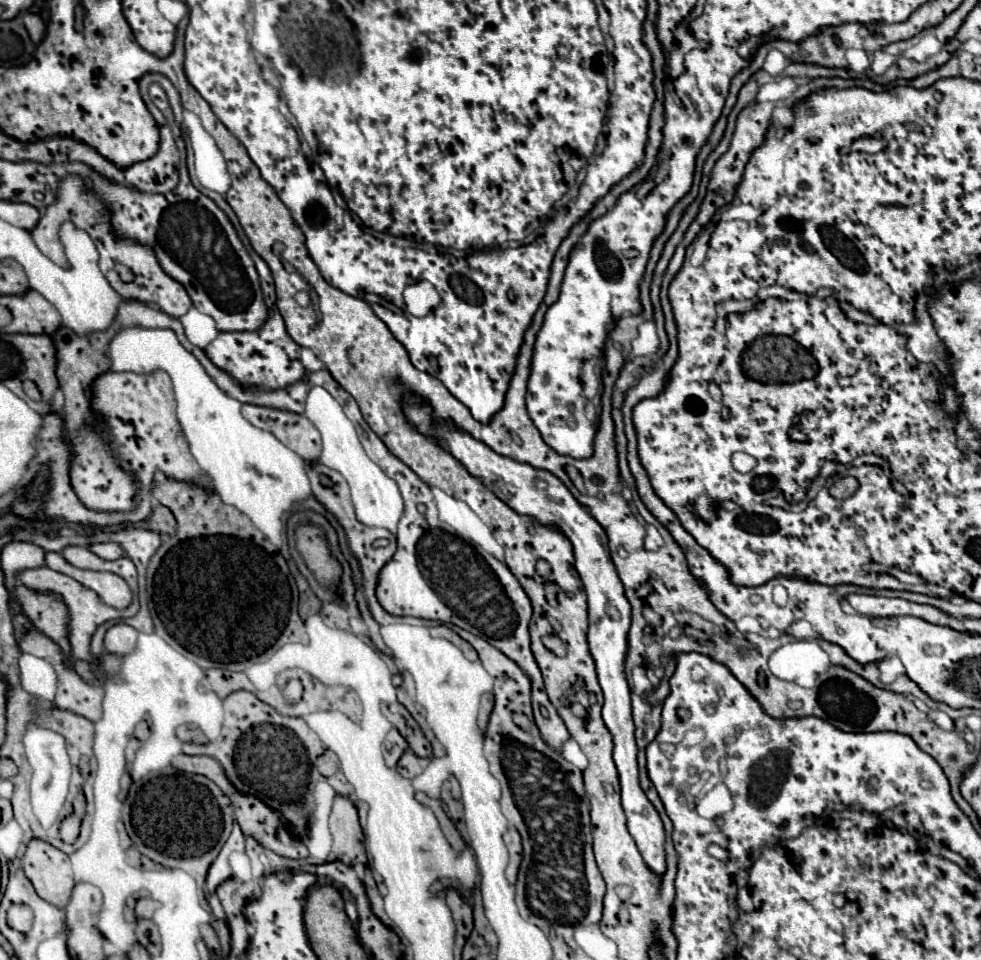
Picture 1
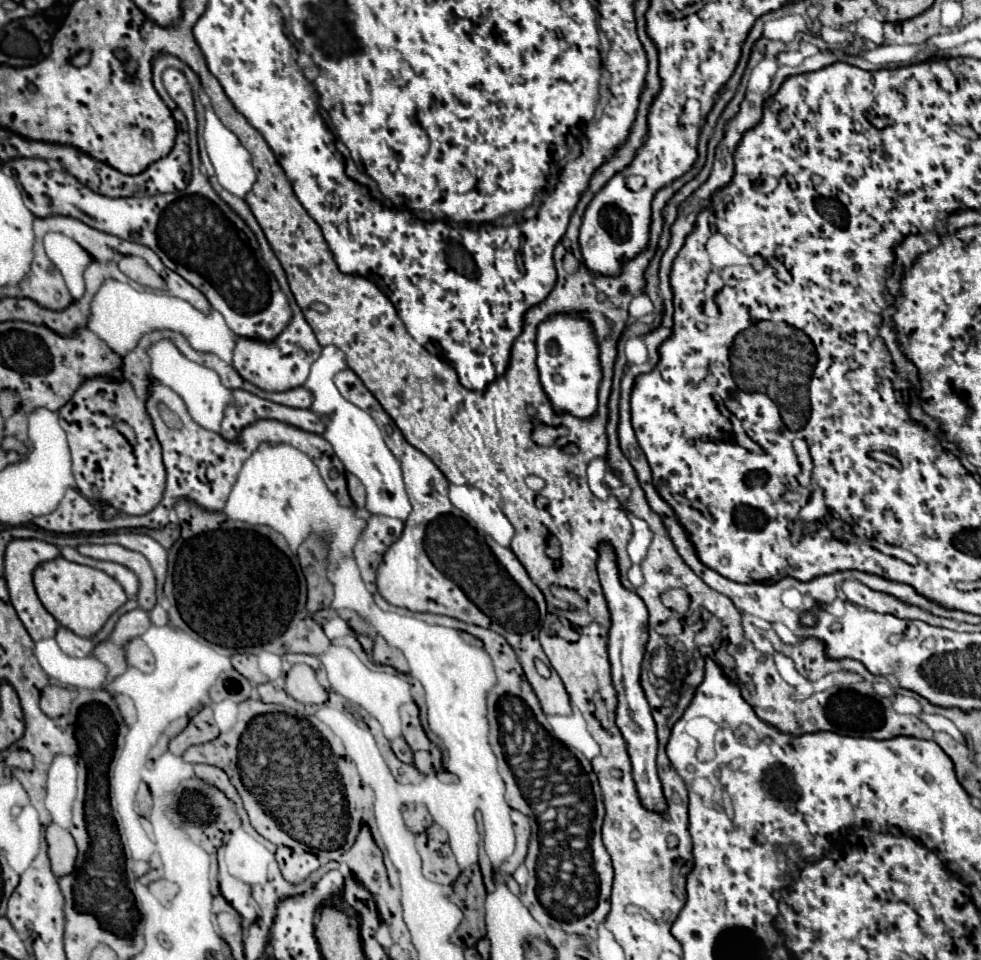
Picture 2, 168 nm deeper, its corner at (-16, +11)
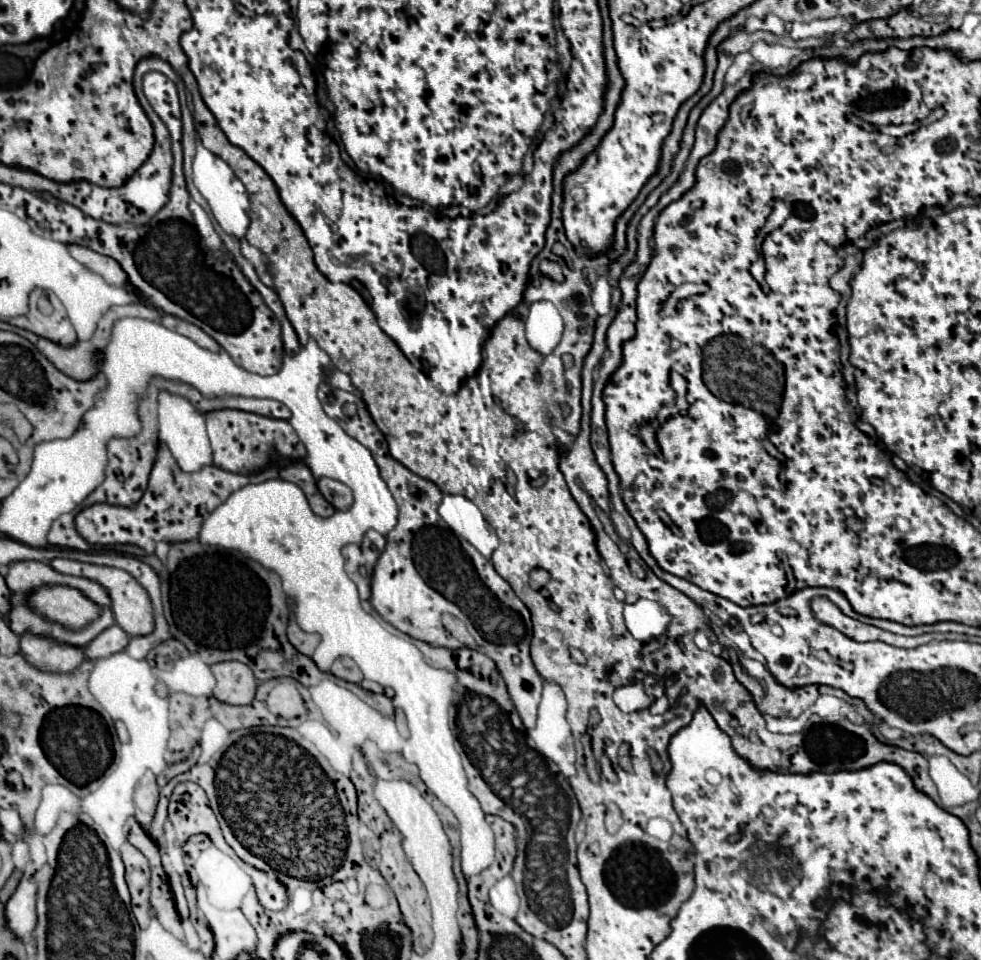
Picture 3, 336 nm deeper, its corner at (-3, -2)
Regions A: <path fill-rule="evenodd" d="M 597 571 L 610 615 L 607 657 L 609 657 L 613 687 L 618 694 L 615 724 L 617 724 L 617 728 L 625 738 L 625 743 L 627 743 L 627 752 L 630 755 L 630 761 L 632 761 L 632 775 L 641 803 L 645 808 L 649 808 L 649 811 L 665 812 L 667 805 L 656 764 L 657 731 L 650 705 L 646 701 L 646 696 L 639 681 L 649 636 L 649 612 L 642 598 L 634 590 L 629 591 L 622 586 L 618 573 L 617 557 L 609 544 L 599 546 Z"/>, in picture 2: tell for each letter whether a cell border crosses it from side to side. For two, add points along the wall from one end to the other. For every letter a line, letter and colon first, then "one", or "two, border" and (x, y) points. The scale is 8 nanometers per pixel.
A: one

